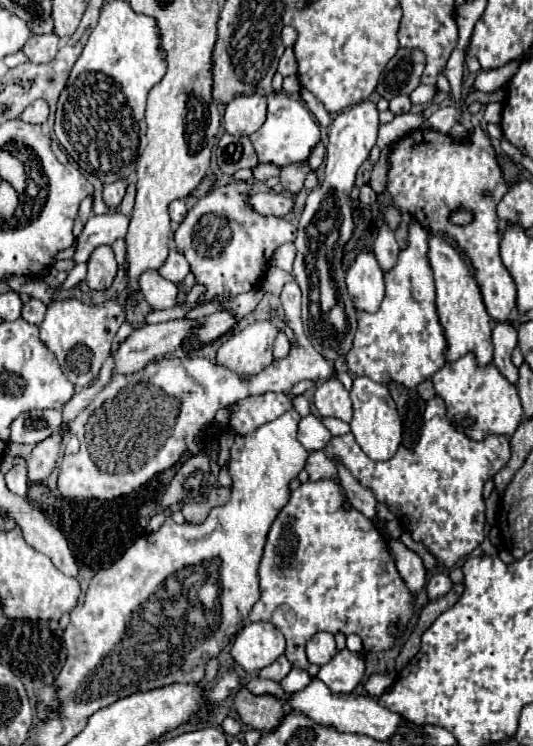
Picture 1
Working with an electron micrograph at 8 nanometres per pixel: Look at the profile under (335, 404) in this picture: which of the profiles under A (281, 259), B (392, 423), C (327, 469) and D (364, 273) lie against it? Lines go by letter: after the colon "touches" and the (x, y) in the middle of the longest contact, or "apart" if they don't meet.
A: apart
B: touches (351, 406)
C: apart
D: apart

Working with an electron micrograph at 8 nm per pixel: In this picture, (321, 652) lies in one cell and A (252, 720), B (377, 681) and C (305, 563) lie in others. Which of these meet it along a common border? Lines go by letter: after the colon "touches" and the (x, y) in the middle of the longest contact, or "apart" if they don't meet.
A: apart
B: apart
C: touches (309, 639)

